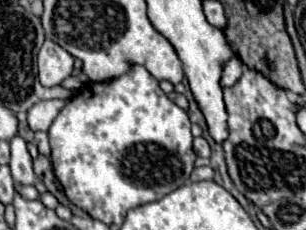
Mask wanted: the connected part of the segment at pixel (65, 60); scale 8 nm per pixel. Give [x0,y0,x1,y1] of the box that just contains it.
[37,39,73,87]

